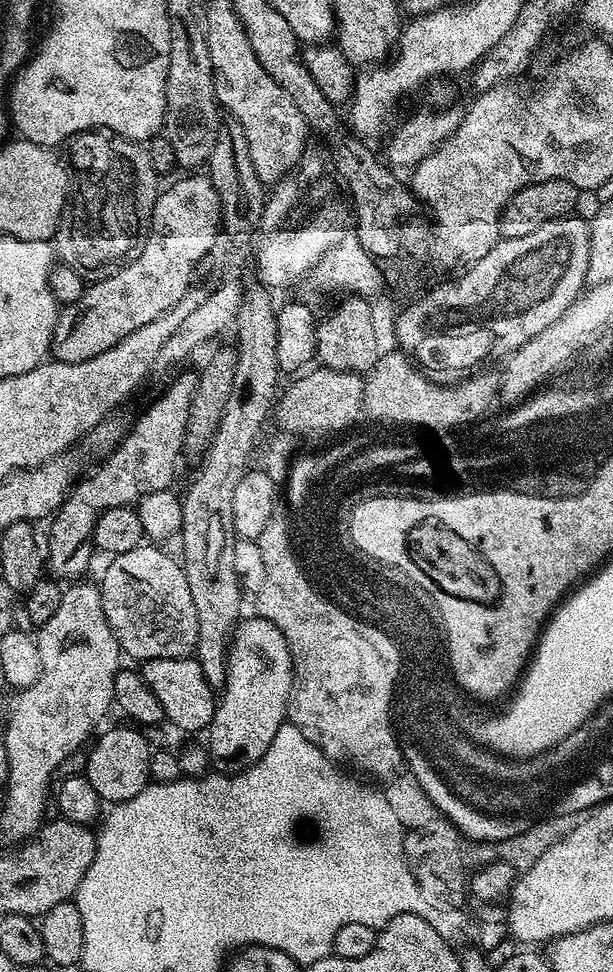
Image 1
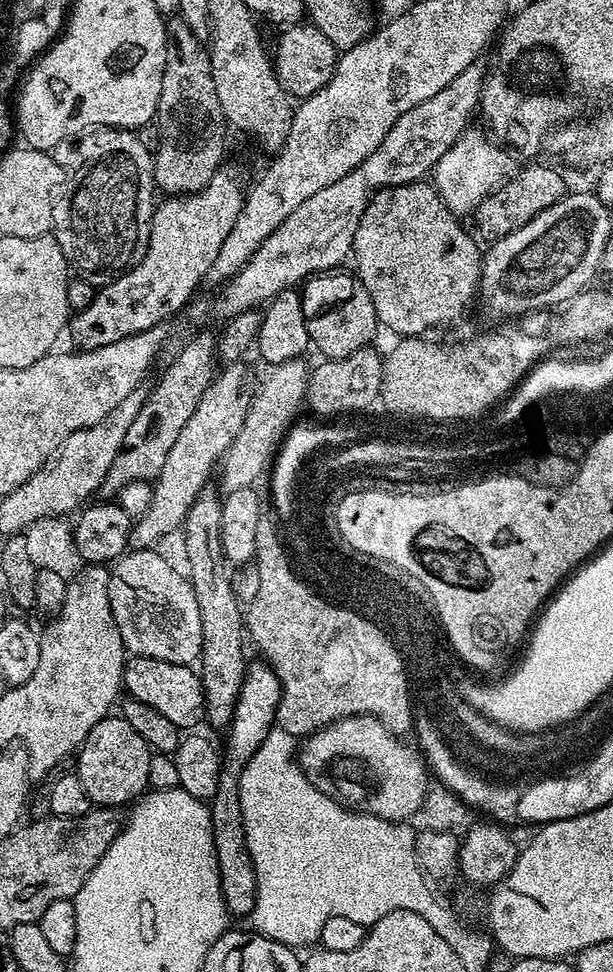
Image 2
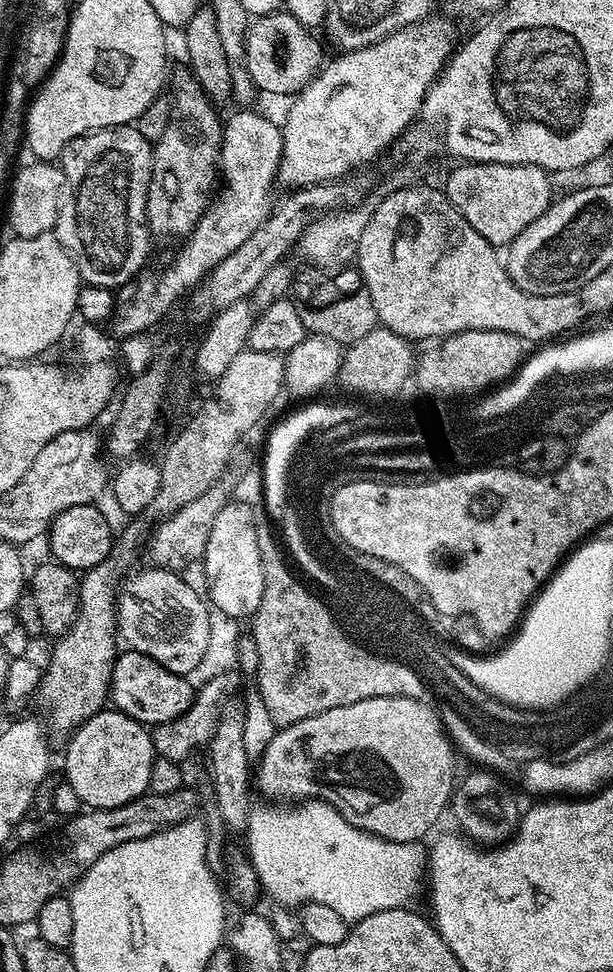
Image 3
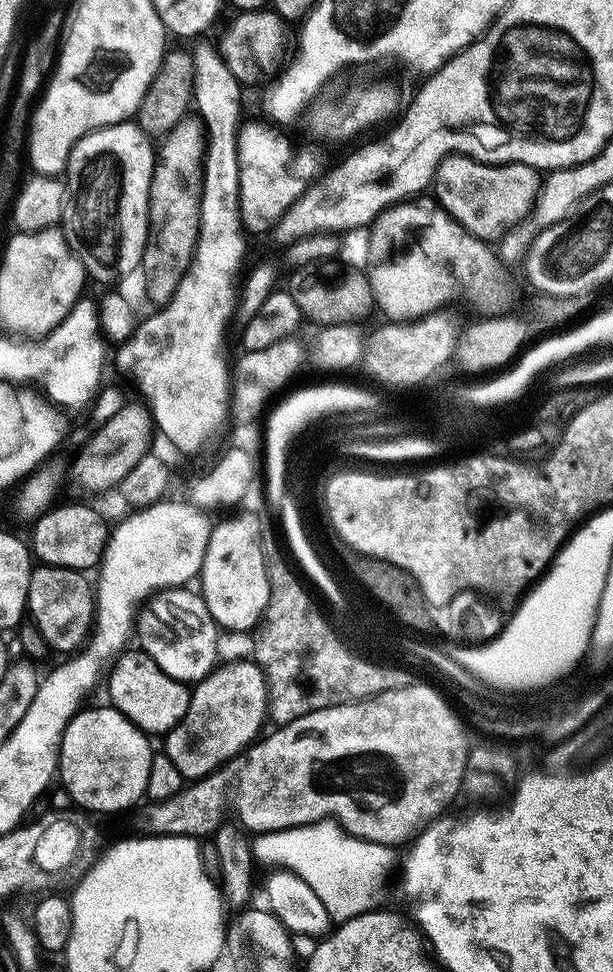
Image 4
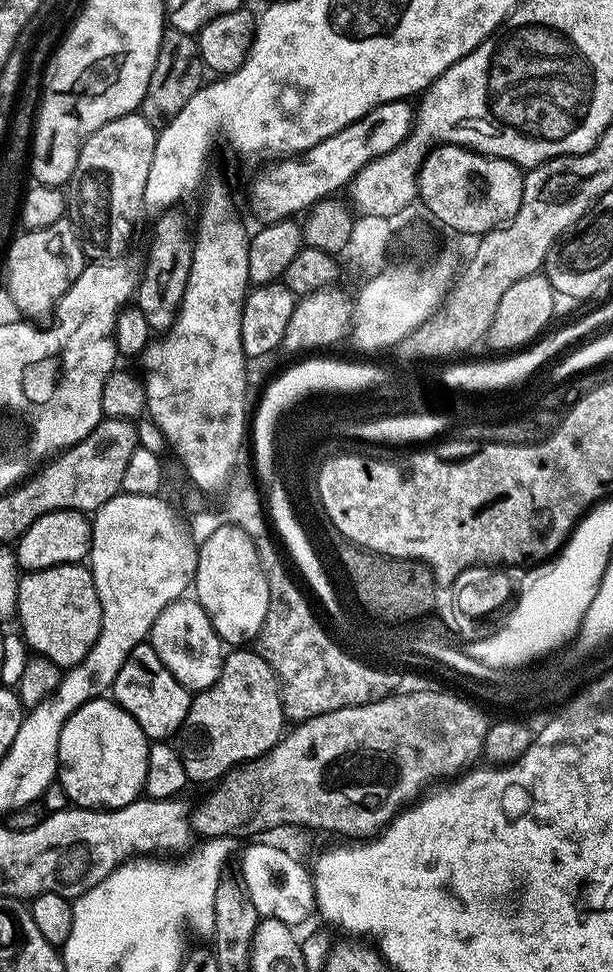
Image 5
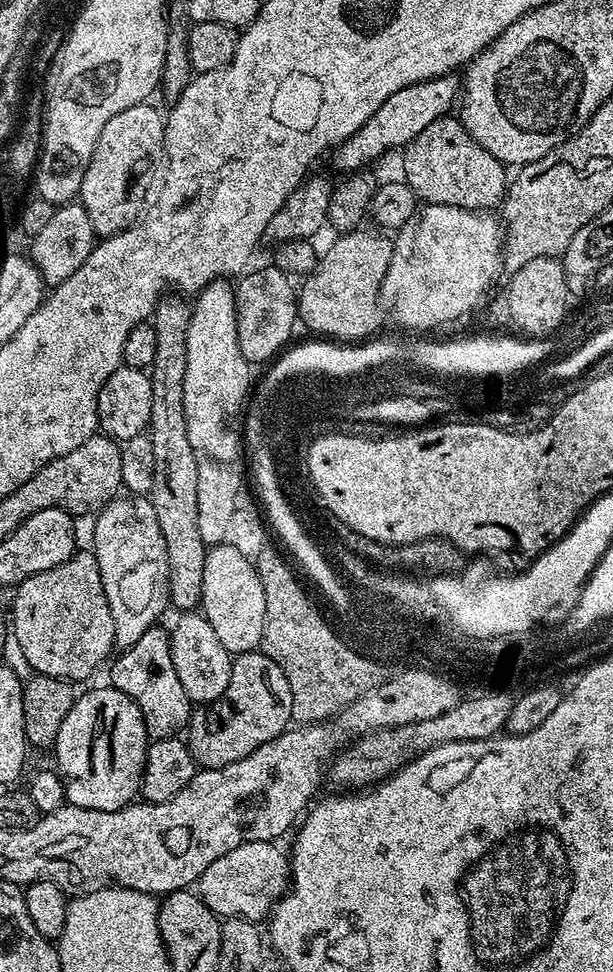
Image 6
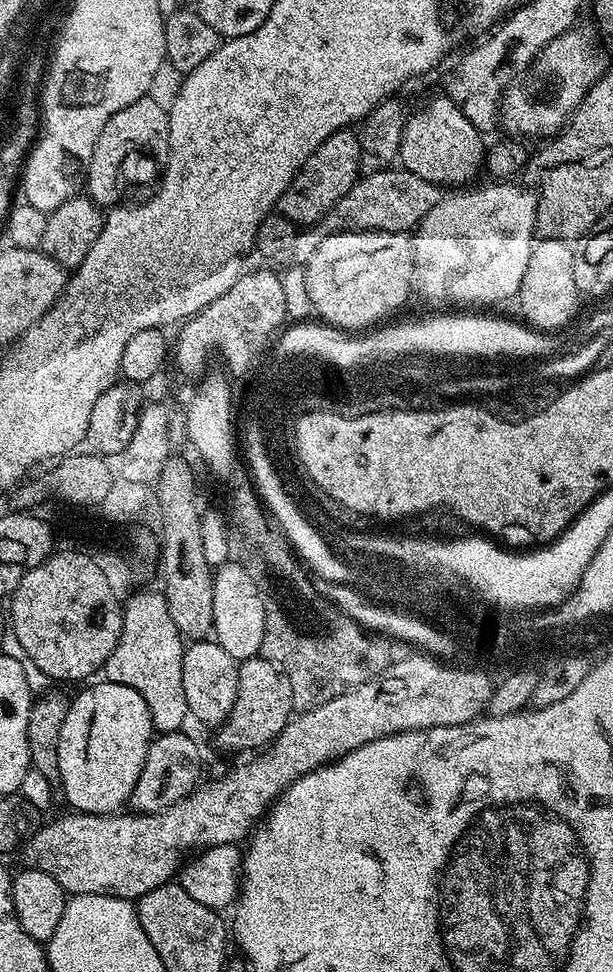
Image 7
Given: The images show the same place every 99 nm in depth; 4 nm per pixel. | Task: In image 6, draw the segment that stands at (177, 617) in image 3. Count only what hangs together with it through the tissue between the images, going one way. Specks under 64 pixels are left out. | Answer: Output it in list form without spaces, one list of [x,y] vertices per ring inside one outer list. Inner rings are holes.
[[[188,610],[176,620],[176,625],[168,632],[170,642],[170,658],[174,658],[174,671],[182,682],[182,690],[186,690],[188,699],[193,705],[211,704],[213,700],[223,697],[230,682],[230,670],[233,657],[218,642],[218,634],[214,634],[214,626],[199,611]]]

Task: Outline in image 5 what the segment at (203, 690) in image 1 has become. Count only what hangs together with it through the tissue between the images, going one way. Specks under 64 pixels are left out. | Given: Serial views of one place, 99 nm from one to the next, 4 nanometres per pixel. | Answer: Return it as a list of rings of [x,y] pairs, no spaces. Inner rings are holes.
[[[148,642],[130,650],[126,662],[122,662],[122,670],[118,670],[118,678],[114,678],[110,696],[132,715],[134,722],[142,726],[152,742],[164,742],[175,737],[192,705],[192,696],[188,689],[177,682],[170,670],[166,670],[166,662],[158,658]]]

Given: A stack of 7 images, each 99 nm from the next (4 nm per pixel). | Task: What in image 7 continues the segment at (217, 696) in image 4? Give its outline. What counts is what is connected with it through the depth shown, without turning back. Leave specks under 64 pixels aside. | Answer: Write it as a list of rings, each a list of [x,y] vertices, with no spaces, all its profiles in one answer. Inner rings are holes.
[[[254,656],[250,660],[239,661],[238,694],[232,703],[232,709],[223,724],[215,729],[216,744],[224,752],[248,752],[263,750],[283,730],[294,715],[290,682],[280,667],[271,664],[263,656]]]

